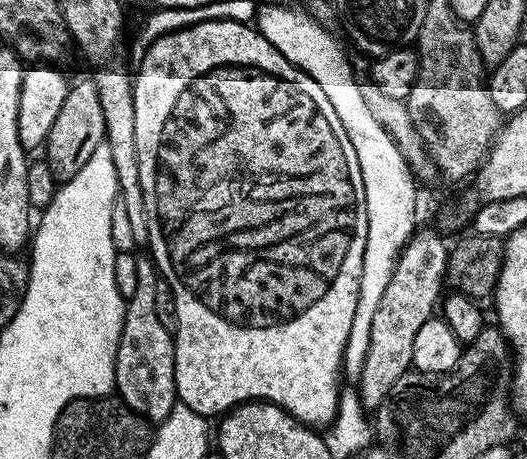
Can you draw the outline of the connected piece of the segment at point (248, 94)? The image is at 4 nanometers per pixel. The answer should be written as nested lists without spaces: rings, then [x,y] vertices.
[[[206,20],[206,21],[205,21],[205,22],[201,22],[201,23],[200,23],[200,24],[194,24],[194,25],[193,25],[193,26],[189,26],[189,27],[188,27],[188,28],[179,28],[179,29],[178,29],[178,30],[177,30],[177,31],[176,31],[176,32],[167,32],[167,33],[166,33],[166,35],[164,35],[164,36],[159,36],[159,37],[158,37],[158,39],[156,39],[156,40],[154,40],[154,42],[152,42],[152,43],[151,43],[151,44],[148,44],[148,45],[146,45],[146,48],[145,48],[145,51],[144,51],[144,52],[147,52],[147,53],[145,53],[145,54],[144,54],[144,56],[143,56],[143,61],[141,61],[141,62],[140,62],[140,64],[139,64],[139,73],[138,73],[138,72],[137,72],[137,71],[136,71],[136,72],[135,72],[135,73],[134,73],[134,76],[133,76],[133,87],[134,87],[134,122],[135,122],[135,131],[136,131],[136,133],[137,133],[137,162],[138,162],[138,163],[139,163],[139,169],[140,169],[140,170],[141,170],[141,190],[142,190],[142,191],[143,191],[143,193],[144,193],[144,194],[145,194],[145,210],[146,210],[146,211],[147,211],[147,238],[146,238],[146,243],[147,243],[147,244],[148,244],[148,245],[150,245],[150,244],[151,244],[151,249],[149,249],[149,255],[150,255],[150,257],[151,257],[151,259],[152,259],[152,260],[154,260],[154,261],[155,261],[155,267],[156,267],[156,269],[157,269],[157,271],[158,271],[158,273],[159,273],[159,275],[160,275],[160,277],[162,277],[162,279],[164,279],[164,280],[167,280],[167,281],[168,281],[168,282],[169,282],[169,286],[170,286],[170,287],[171,287],[171,289],[172,289],[172,290],[173,290],[173,298],[174,298],[174,299],[175,299],[175,309],[176,309],[176,310],[177,310],[177,326],[176,326],[176,327],[175,327],[175,328],[174,328],[174,329],[173,329],[173,335],[174,335],[174,338],[175,338],[175,395],[176,395],[176,397],[178,397],[178,399],[179,399],[179,400],[180,400],[180,401],[181,401],[181,403],[183,403],[183,404],[184,404],[184,405],[185,405],[185,406],[187,406],[187,407],[189,407],[189,408],[190,408],[190,409],[191,409],[191,410],[193,410],[193,411],[195,411],[195,412],[196,412],[196,413],[197,413],[197,415],[201,415],[201,416],[203,416],[203,417],[206,417],[206,418],[213,418],[213,416],[215,416],[215,415],[216,415],[216,416],[215,416],[215,417],[218,417],[218,416],[219,416],[219,415],[220,415],[220,414],[223,414],[223,413],[226,413],[226,412],[227,412],[227,411],[228,411],[228,410],[230,410],[230,409],[232,409],[232,408],[234,408],[234,407],[236,407],[236,406],[238,406],[238,405],[241,405],[241,404],[245,404],[245,403],[248,403],[248,402],[270,402],[270,403],[272,403],[272,404],[277,404],[277,405],[279,405],[279,407],[280,407],[280,408],[284,408],[284,410],[286,410],[286,411],[287,411],[287,413],[289,413],[289,415],[290,415],[290,416],[294,416],[294,417],[295,417],[295,419],[296,419],[296,420],[298,420],[298,421],[299,421],[299,423],[300,423],[300,424],[306,424],[306,425],[308,425],[308,426],[310,426],[310,427],[312,427],[312,428],[314,428],[314,429],[316,429],[316,430],[323,430],[323,427],[324,427],[324,429],[326,429],[326,428],[327,428],[327,427],[328,427],[328,426],[331,426],[331,425],[332,425],[332,424],[333,424],[333,423],[334,423],[334,421],[335,421],[335,416],[336,416],[336,412],[337,412],[337,410],[338,410],[338,404],[339,404],[339,396],[340,396],[340,393],[341,393],[341,388],[340,388],[340,386],[339,386],[339,387],[338,387],[338,384],[339,384],[339,380],[340,380],[340,381],[341,381],[341,365],[342,365],[342,363],[343,363],[343,351],[344,351],[344,350],[345,350],[345,342],[346,342],[346,341],[347,341],[347,339],[348,339],[348,338],[349,338],[349,326],[353,326],[353,314],[354,314],[354,313],[355,313],[355,311],[356,311],[356,310],[357,310],[357,298],[358,298],[358,297],[359,297],[359,283],[360,283],[360,282],[361,282],[361,262],[362,262],[362,261],[363,261],[363,259],[364,259],[364,258],[365,258],[365,238],[366,238],[366,237],[367,237],[367,215],[366,215],[366,214],[365,214],[365,186],[364,186],[364,185],[363,185],[363,179],[362,179],[362,178],[361,178],[361,166],[357,166],[357,153],[355,153],[355,152],[354,152],[354,151],[353,151],[353,142],[349,142],[349,134],[345,134],[345,126],[341,126],[341,118],[337,118],[337,110],[333,110],[333,106],[332,106],[332,104],[330,104],[330,103],[329,103],[329,98],[325,98],[325,94],[324,94],[324,92],[322,92],[322,91],[321,91],[321,86],[317,86],[317,82],[313,82],[313,78],[309,78],[309,74],[305,74],[305,73],[304,73],[304,72],[302,72],[302,71],[301,71],[301,69],[300,69],[300,68],[298,68],[298,67],[297,67],[297,66],[293,66],[293,65],[292,65],[292,64],[290,64],[290,63],[289,63],[289,62],[288,62],[288,61],[287,61],[287,60],[286,60],[286,59],[285,59],[285,57],[283,57],[283,55],[282,55],[282,54],[280,54],[280,52],[278,52],[278,50],[276,50],[276,48],[274,48],[274,46],[273,46],[273,45],[271,45],[271,44],[270,44],[270,43],[269,43],[269,41],[268,41],[268,40],[267,40],[267,39],[265,39],[265,38],[264,38],[264,37],[263,37],[263,36],[262,36],[262,34],[260,34],[260,32],[259,32],[259,29],[258,29],[258,27],[255,27],[255,26],[252,26],[252,25],[251,25],[251,24],[250,24],[250,23],[247,23],[247,22],[244,22],[244,21],[241,21],[241,20]]]

